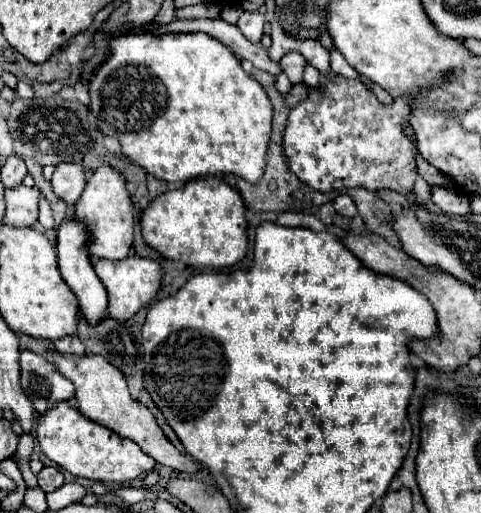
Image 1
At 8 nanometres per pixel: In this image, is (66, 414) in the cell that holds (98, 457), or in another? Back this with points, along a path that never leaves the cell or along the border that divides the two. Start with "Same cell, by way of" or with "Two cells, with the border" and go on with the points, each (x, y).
Same cell, by way of (78, 451)

